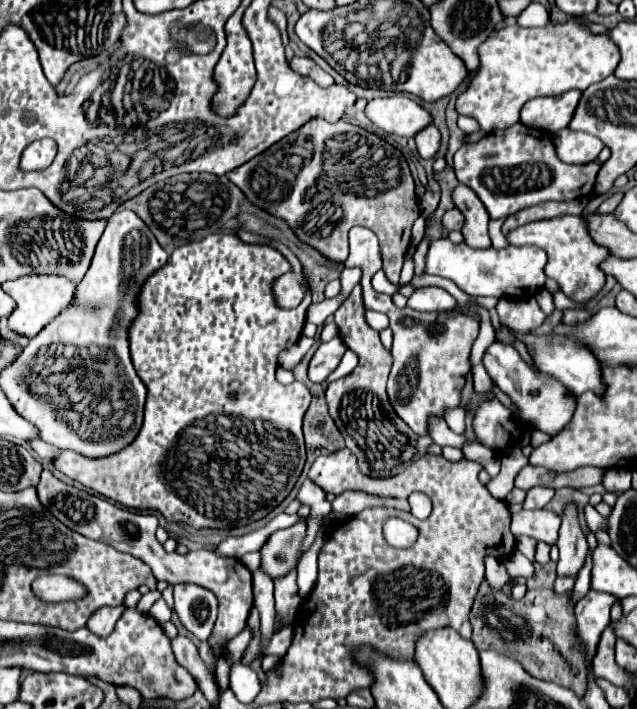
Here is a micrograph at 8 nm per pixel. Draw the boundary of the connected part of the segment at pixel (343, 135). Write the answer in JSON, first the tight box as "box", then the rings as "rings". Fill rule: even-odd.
{"box":[228,119,420,285],"rings":[[[312,119],[294,133],[290,133],[288,137],[280,139],[264,153],[256,155],[252,161],[230,171],[228,179],[234,185],[238,185],[256,207],[262,207],[268,213],[286,219],[300,241],[312,245],[332,261],[342,263],[348,257],[348,231],[354,225],[372,229],[380,243],[380,253],[384,263],[382,269],[390,283],[394,285],[398,283],[404,265],[404,253],[410,243],[410,227],[414,223],[414,211],[418,217],[420,207],[414,191],[414,179],[410,175],[406,159],[396,147],[392,147],[378,135],[360,129],[356,125],[350,125],[346,121],[328,123],[324,119]],[[334,147],[342,147],[340,149],[342,153],[334,155],[332,153]]]}

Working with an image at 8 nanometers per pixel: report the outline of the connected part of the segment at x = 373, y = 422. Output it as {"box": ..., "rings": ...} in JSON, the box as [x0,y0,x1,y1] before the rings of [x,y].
{"box":[326,285,432,477],"rings":[[[356,285],[350,293],[350,297],[340,305],[340,309],[334,313],[334,321],[340,327],[340,337],[352,351],[358,353],[360,361],[358,367],[338,379],[332,381],[326,389],[326,403],[330,417],[334,419],[338,431],[342,433],[346,447],[356,455],[358,467],[368,477],[394,477],[396,467],[408,465],[412,461],[418,461],[428,453],[428,447],[432,445],[430,437],[418,437],[408,429],[404,421],[394,413],[388,395],[386,395],[386,379],[392,367],[392,353],[384,349],[378,331],[374,331],[366,319],[364,319],[364,301],[362,301],[362,289]]]}

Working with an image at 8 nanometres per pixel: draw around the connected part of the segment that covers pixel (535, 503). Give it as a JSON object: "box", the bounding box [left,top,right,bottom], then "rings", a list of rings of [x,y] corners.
{"box":[524,487,554,509],"rings":[[[534,487],[528,491],[528,497],[524,499],[524,509],[544,509],[544,505],[552,499],[554,489],[550,487]]]}

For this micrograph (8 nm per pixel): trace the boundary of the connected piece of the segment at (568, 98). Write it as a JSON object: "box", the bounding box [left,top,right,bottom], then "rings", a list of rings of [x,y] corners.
{"box":[520,91,580,133],"rings":[[[568,91],[556,97],[538,97],[524,105],[520,121],[528,127],[542,129],[548,133],[556,133],[560,129],[566,129],[576,105],[580,101],[580,91]]]}

